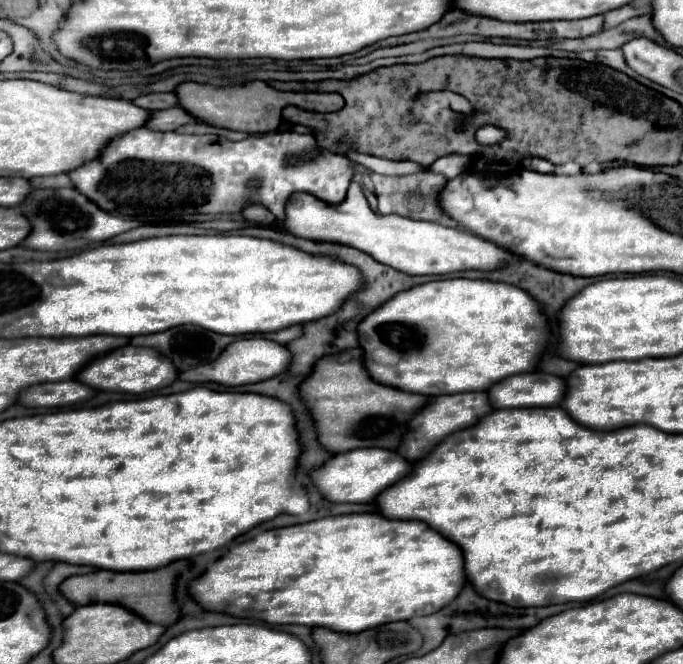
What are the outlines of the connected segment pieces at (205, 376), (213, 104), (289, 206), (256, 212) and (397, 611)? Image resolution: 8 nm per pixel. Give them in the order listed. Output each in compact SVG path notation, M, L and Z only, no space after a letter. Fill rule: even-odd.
M240 339L230 343L218 359L214 359L212 363L194 367L190 371L180 373L180 379L184 381L192 381L192 383L204 383L204 381L212 381L212 383L220 383L220 385L228 385L228 387L236 387L236 385L248 385L248 383L258 383L270 377L280 375L282 371L286 371L292 363L292 353L288 351L288 347L276 343L276 341L268 341L268 339Z
M248 81L244 85L206 85L206 83L180 83L174 89L178 97L178 105L188 111L198 123L214 125L214 127L226 127L232 131L246 131L246 133L270 133L276 131L276 127L282 121L280 111L286 105L296 105L306 111L340 111L344 107L344 99L338 93L284 93L276 91L264 81Z
M350 183L346 199L338 205L326 203L310 193L294 193L286 203L282 223L274 221L272 229L284 229L302 239L334 241L356 247L372 255L376 261L388 263L408 275L446 275L466 269L490 271L500 267L510 257L508 251L496 249L496 245L488 245L488 241L462 229L404 219L400 215L374 213L358 183Z
M248 203L242 209L242 217L252 223L258 223L258 225L270 225L270 221L274 219L274 215L270 211L266 211L260 203Z
M350 513L270 529L250 541L238 543L190 585L190 593L210 611L260 619L270 625L322 625L344 633L360 633L384 623L408 621L416 615L432 615L452 603L464 585L466 571L460 547L426 523L388 519L380 513Z

